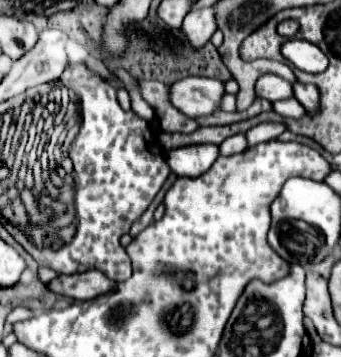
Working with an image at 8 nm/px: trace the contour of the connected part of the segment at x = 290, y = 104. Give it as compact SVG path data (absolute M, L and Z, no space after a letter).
M289 98L285 102L275 102L273 104L273 110L277 114L281 114L283 118L295 118L295 120L299 120L299 118L303 118L307 114L305 108L295 98Z

